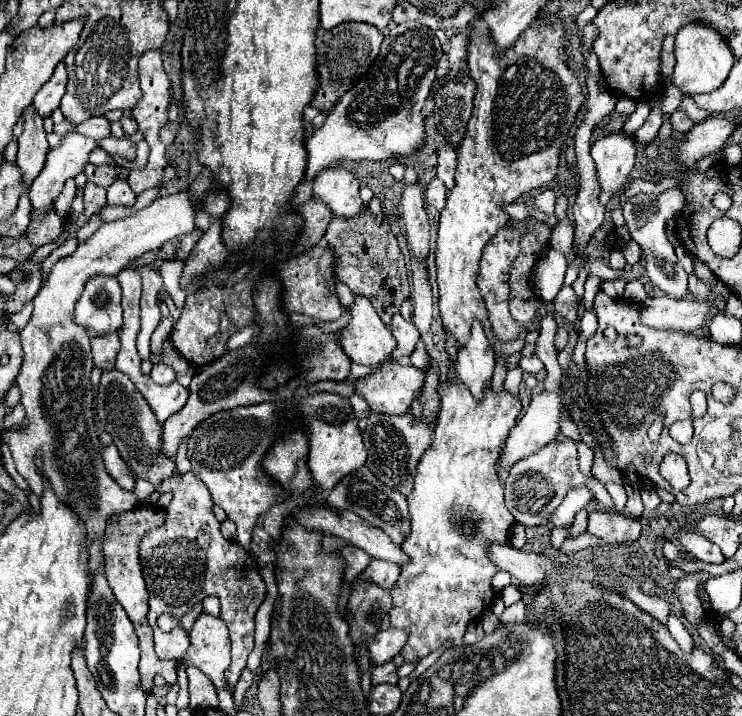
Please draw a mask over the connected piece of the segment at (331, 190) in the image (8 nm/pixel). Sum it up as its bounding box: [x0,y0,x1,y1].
[314,168,362,218]

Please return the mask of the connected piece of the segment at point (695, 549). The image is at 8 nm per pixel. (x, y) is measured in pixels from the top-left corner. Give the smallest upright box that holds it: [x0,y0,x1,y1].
[680,532,724,564]

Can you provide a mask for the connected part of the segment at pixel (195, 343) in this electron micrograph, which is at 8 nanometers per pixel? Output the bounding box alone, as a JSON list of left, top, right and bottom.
[168,286,234,366]

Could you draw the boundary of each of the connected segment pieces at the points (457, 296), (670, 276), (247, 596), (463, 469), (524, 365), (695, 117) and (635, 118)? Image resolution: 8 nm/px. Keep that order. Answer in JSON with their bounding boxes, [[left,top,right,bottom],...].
[[436,16,584,358],[622,186,692,298],[138,474,266,688],[388,364,520,664],[519,354,544,374],[678,96,708,122],[622,104,650,134]]

